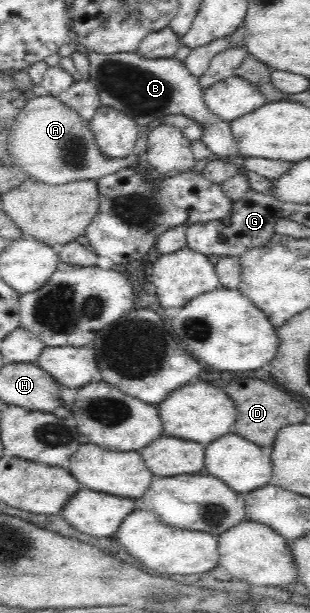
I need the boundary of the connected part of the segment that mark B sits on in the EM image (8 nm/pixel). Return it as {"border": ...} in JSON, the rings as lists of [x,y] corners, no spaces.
{"border":[[[89,52],[89,81],[98,89],[101,104],[112,107],[130,117],[141,128],[166,115],[184,115],[200,125],[200,141],[208,147],[212,156],[240,163],[243,160],[236,140],[231,133],[230,122],[212,114],[204,102],[204,91],[199,78],[189,68],[175,59],[144,59],[138,53],[121,52],[100,54]]]}

